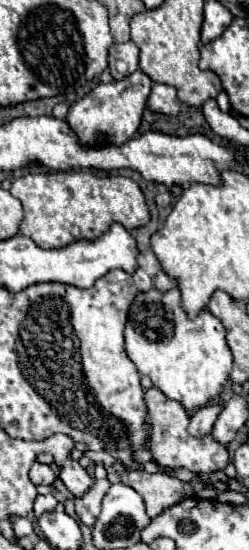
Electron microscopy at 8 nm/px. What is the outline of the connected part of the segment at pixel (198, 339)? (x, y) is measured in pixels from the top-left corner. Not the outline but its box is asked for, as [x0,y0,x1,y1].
[124,289,232,411]

